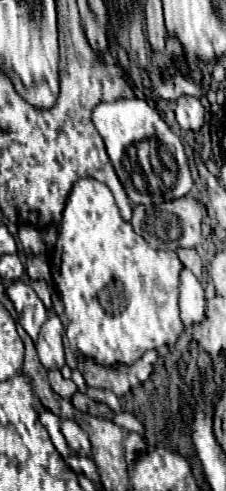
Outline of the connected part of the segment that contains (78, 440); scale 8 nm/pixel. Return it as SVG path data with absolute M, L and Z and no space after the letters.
M64 419L60 425L60 431L68 443L68 447L72 451L76 451L76 455L90 455L90 441L88 435L70 419Z

